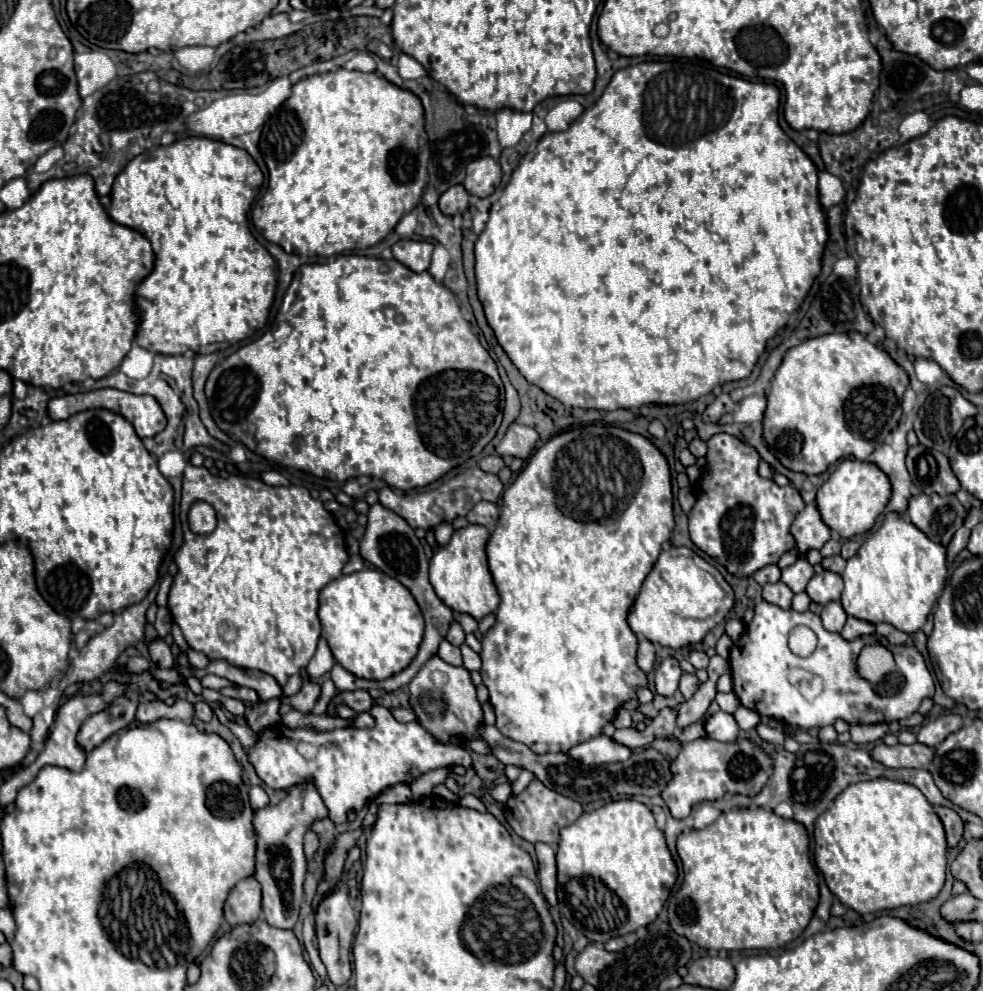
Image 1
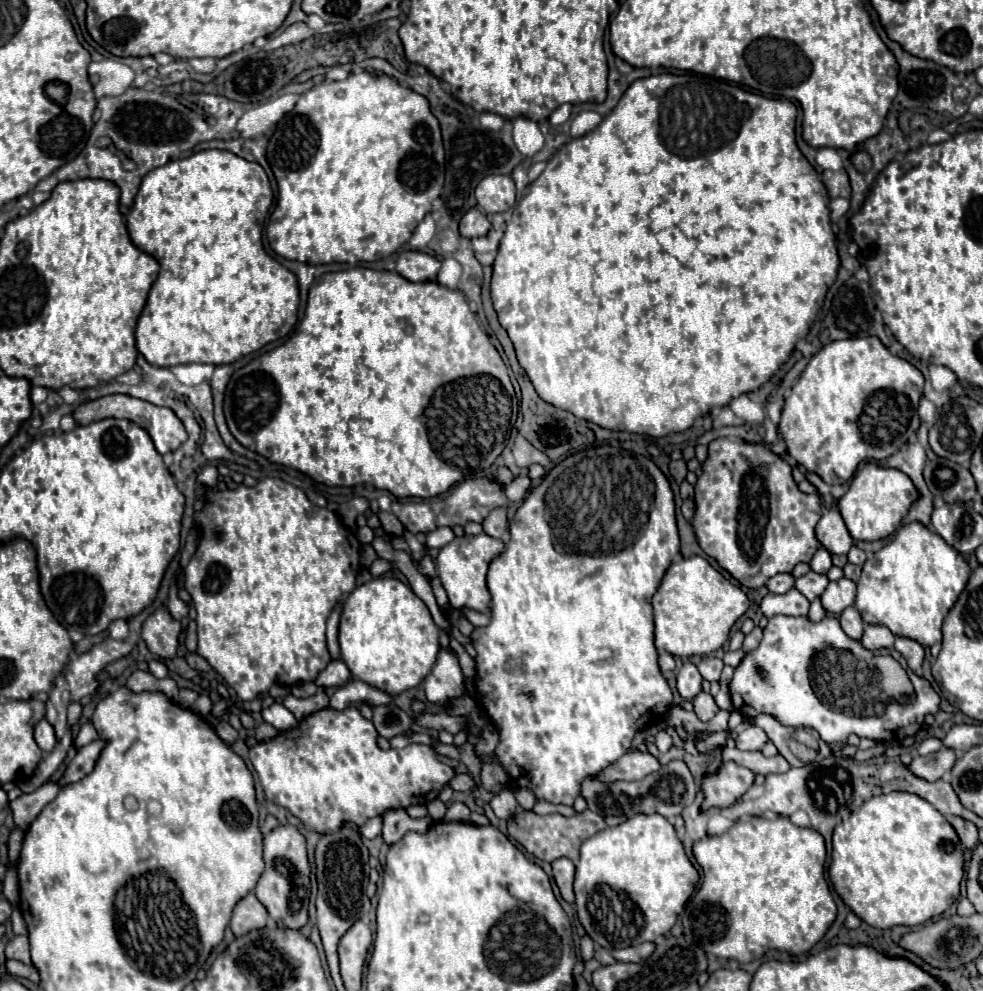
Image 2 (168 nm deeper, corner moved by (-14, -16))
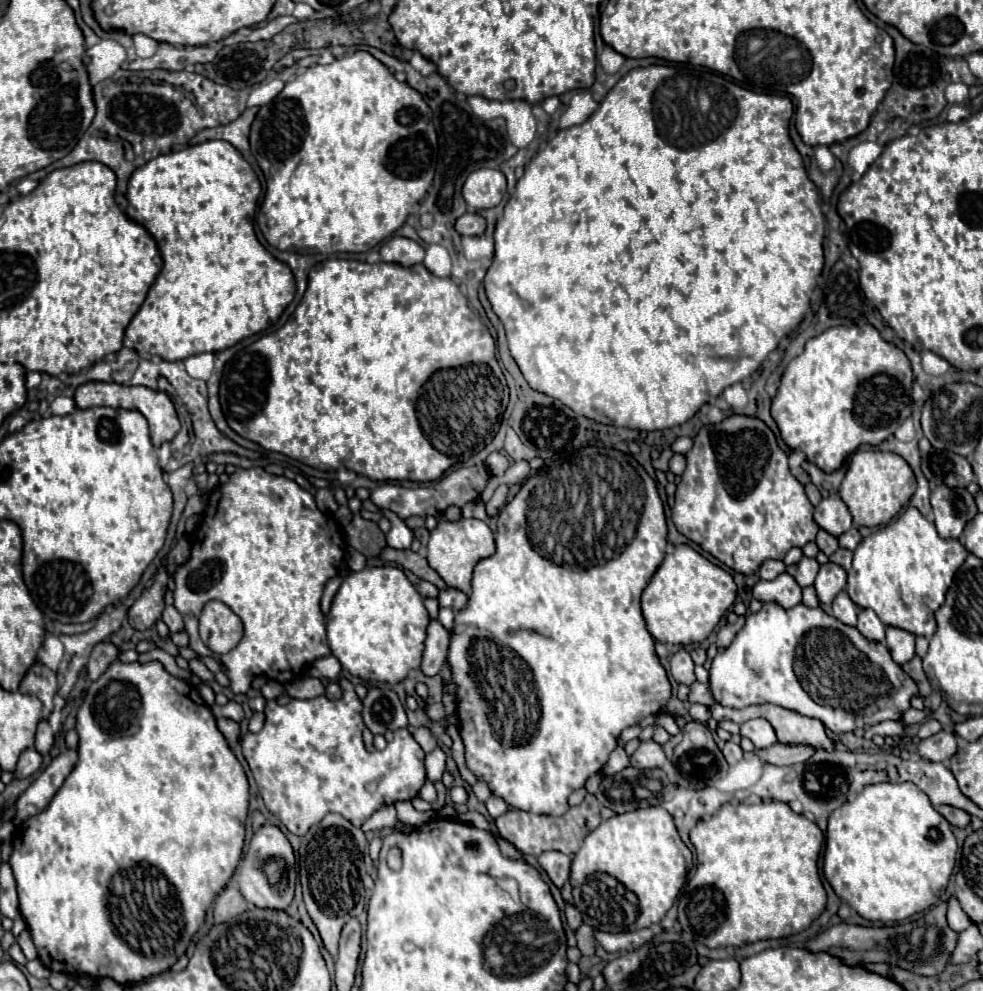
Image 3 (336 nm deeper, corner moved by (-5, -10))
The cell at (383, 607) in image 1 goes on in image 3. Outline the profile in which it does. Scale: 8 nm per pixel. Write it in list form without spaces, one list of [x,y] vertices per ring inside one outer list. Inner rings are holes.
[[[367,566],[359,572],[351,572],[343,580],[343,584],[339,586],[331,602],[325,628],[327,628],[327,642],[331,648],[331,654],[341,662],[345,670],[349,670],[353,676],[359,676],[363,680],[397,684],[405,680],[413,668],[421,666],[427,624],[429,624],[429,614],[423,606],[421,594],[413,588],[413,584],[409,582],[409,578],[401,568]]]

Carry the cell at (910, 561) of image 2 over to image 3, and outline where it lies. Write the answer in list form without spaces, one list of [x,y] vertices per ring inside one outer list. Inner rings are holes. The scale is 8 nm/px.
[[[909,506],[897,520],[889,522],[881,530],[869,534],[859,542],[853,552],[853,566],[849,568],[847,576],[847,592],[851,600],[859,608],[871,608],[881,618],[883,624],[903,628],[915,636],[931,638],[937,624],[935,624],[935,610],[945,602],[945,592],[953,582],[955,572],[967,558],[967,550],[959,540],[941,538],[933,522],[929,522],[917,508]]]

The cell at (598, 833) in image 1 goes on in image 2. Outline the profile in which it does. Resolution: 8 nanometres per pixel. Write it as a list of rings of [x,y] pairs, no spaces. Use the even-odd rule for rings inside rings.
[[[636,814],[614,828],[600,830],[596,836],[588,838],[582,844],[574,880],[578,920],[584,926],[586,934],[606,950],[654,942],[656,936],[664,936],[670,932],[676,918],[684,910],[686,900],[692,896],[696,884],[698,872],[684,854],[674,826],[660,814]]]

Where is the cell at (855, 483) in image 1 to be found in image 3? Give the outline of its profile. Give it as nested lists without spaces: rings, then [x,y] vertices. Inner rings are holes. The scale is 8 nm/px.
[[[857,450],[851,460],[847,474],[841,482],[839,496],[847,504],[855,526],[881,526],[889,524],[893,516],[909,502],[917,488],[911,466],[895,452],[881,450]]]

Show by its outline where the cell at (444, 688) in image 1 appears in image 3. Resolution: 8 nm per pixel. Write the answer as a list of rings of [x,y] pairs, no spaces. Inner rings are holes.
[[[431,620],[427,626],[425,650],[423,650],[423,662],[421,662],[421,670],[427,676],[435,676],[441,670],[441,666],[445,664],[449,640],[451,640],[449,630],[445,630],[439,620]]]

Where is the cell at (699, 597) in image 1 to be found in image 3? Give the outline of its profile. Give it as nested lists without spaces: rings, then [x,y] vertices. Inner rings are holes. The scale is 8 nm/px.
[[[683,544],[673,554],[667,554],[663,564],[659,566],[659,570],[653,574],[649,586],[643,590],[643,596],[641,596],[641,610],[643,610],[643,618],[647,622],[647,630],[655,640],[665,642],[665,644],[689,646],[689,644],[705,640],[713,632],[713,628],[719,624],[723,612],[735,602],[735,596],[737,596],[737,584],[733,582],[731,574],[725,572],[721,566],[703,558],[691,546]]]

